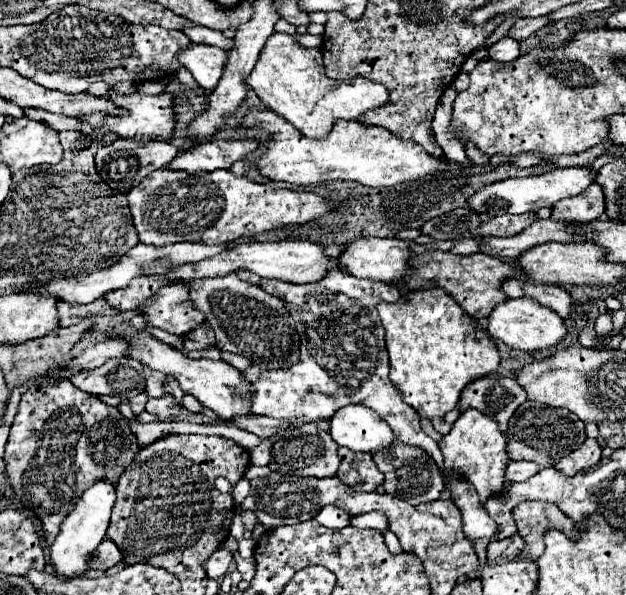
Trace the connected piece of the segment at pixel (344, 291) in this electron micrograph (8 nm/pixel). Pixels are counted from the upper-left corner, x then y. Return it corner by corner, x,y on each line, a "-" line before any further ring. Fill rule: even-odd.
330,270
326,278
312,284
260,278
258,286
280,298
290,310
300,334
300,358
288,368
266,370
252,364
242,372
246,382
250,382
250,392
254,394
250,414
272,416
288,422
308,422
316,418
328,420
348,404
364,404
388,422
400,442
420,446
432,454
434,462
444,472
438,444
424,434
418,414
402,402
402,394
394,390
388,378
388,352
384,344
384,328
376,318
376,304
380,300
398,302
400,290
396,286
386,286
384,282
354,278
342,270

